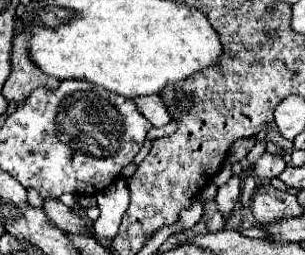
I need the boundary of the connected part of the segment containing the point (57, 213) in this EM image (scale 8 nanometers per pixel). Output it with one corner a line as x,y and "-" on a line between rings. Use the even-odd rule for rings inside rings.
47,199
45,205
43,205
43,209
49,215
49,219
53,223
57,223
63,231
79,231
83,235
91,235
89,223
79,213
75,213
73,209
69,209
67,205
63,205
61,201

